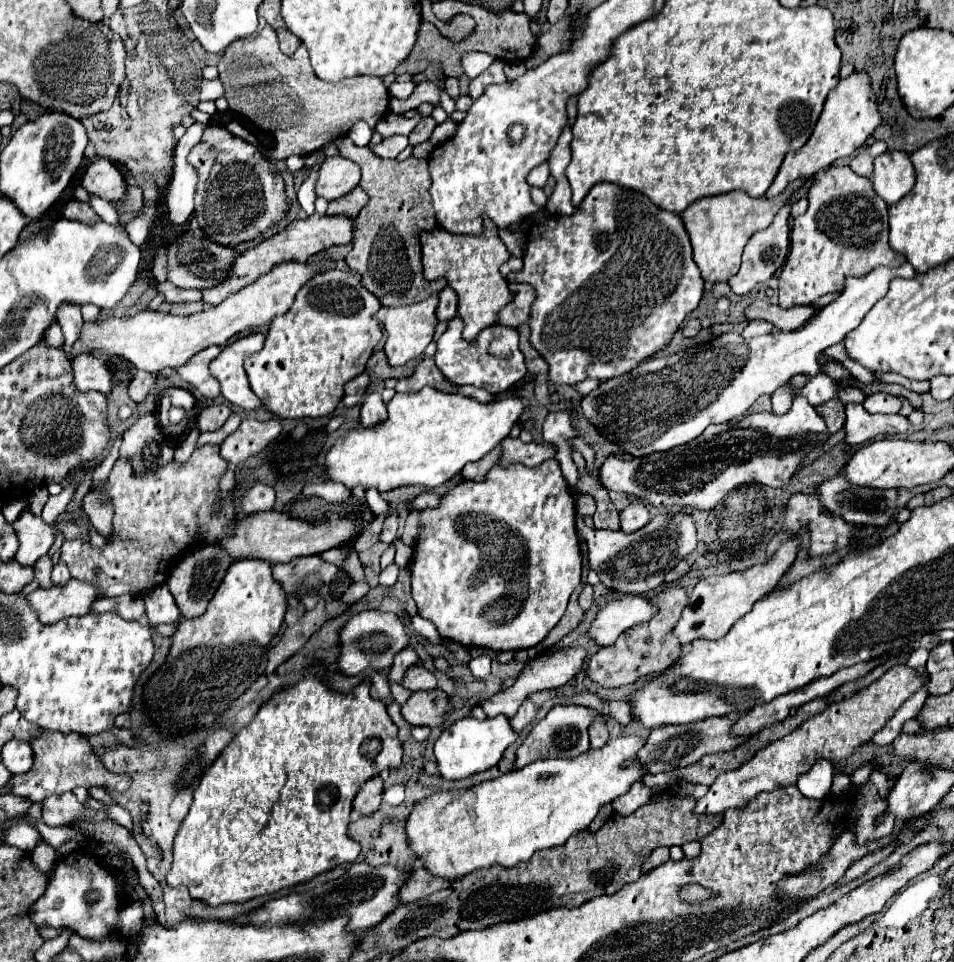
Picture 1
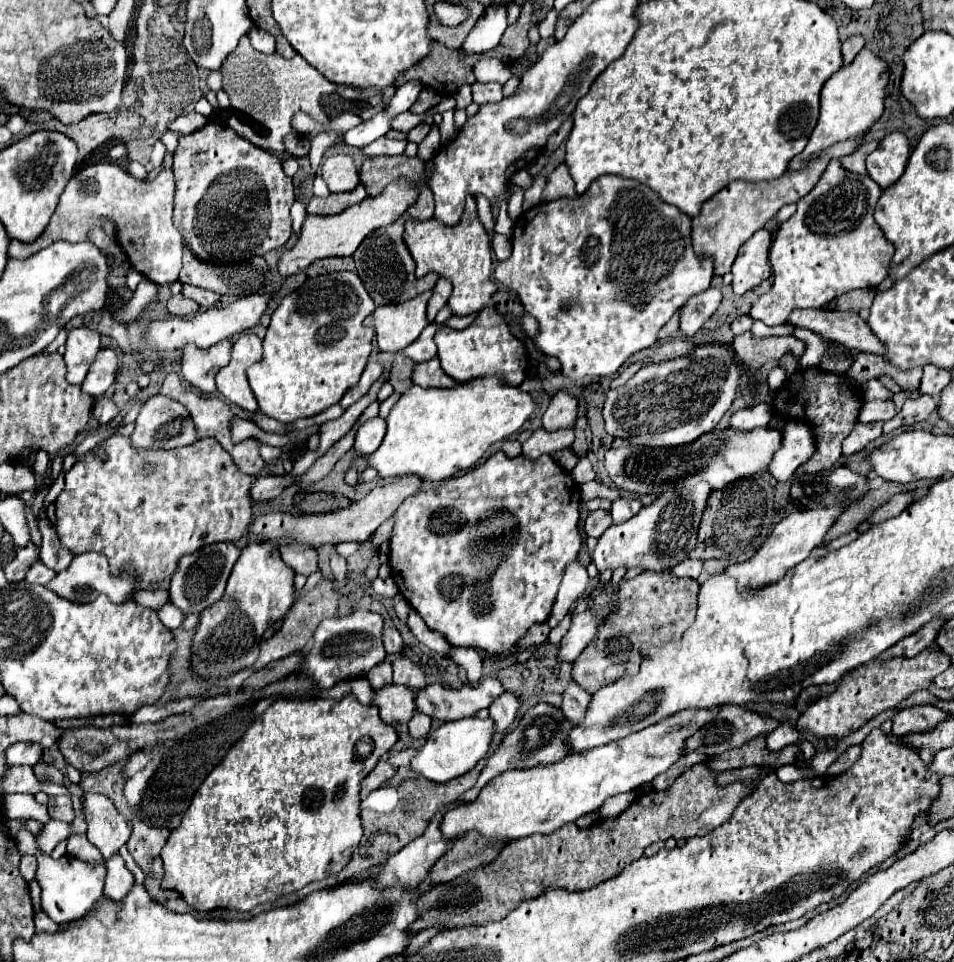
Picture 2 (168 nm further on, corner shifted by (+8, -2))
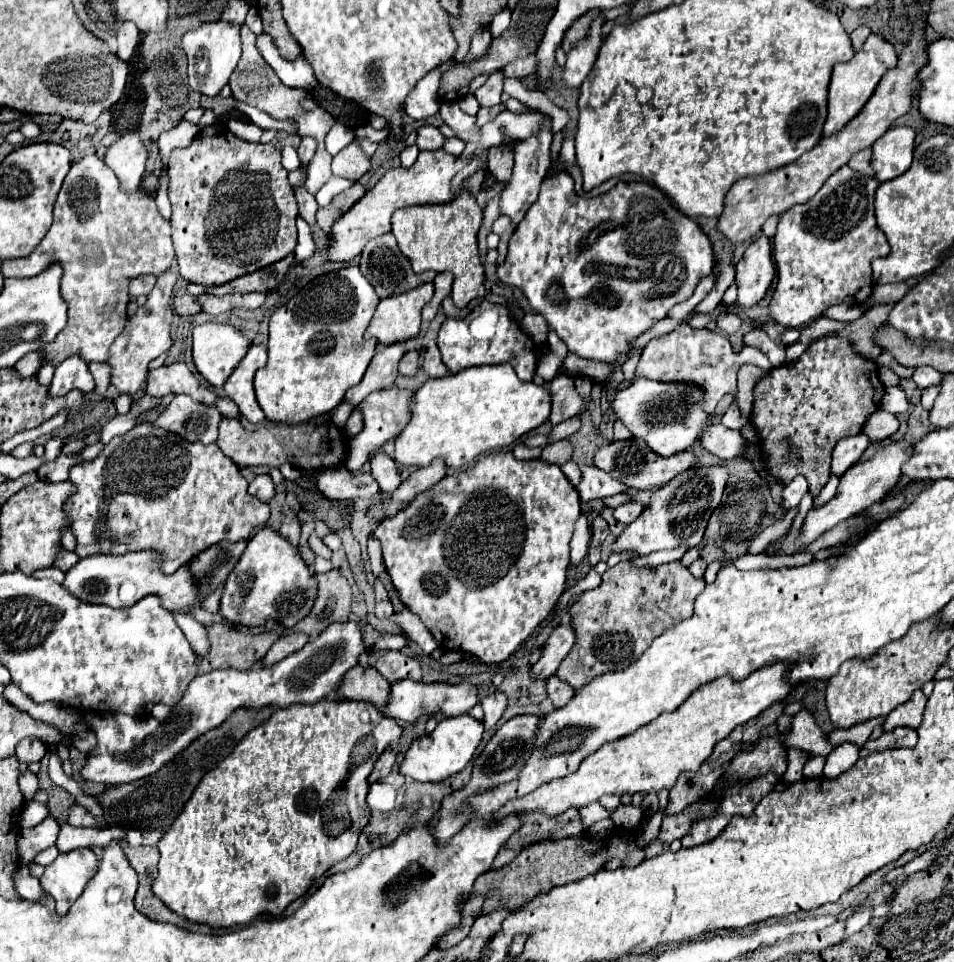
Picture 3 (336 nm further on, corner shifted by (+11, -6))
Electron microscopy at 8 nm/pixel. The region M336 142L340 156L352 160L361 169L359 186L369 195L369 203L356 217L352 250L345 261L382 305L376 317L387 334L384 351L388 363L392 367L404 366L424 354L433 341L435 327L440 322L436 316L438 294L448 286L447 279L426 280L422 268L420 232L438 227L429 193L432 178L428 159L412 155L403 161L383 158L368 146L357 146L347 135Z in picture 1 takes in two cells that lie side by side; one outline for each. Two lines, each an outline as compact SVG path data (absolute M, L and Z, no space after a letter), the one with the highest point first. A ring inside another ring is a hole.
M349 136L336 139L340 156L352 160L361 169L362 177L359 186L369 195L369 203L356 217L352 250L345 257L347 267L359 275L365 289L378 298L382 306L398 307L422 302L432 294L439 294L447 279L436 278L428 281L424 278L422 268L422 249L420 232L435 230L438 227L429 189L432 178L428 168L428 159L415 158L412 155L403 161L377 156L368 146L359 147Z
M432 294L422 302L398 307L382 306L377 311L377 320L387 334L384 351L390 366L404 366L410 360L417 358L417 356L419 357L420 354L424 354L427 345L433 341L435 327L440 322L436 316L438 301L438 295Z

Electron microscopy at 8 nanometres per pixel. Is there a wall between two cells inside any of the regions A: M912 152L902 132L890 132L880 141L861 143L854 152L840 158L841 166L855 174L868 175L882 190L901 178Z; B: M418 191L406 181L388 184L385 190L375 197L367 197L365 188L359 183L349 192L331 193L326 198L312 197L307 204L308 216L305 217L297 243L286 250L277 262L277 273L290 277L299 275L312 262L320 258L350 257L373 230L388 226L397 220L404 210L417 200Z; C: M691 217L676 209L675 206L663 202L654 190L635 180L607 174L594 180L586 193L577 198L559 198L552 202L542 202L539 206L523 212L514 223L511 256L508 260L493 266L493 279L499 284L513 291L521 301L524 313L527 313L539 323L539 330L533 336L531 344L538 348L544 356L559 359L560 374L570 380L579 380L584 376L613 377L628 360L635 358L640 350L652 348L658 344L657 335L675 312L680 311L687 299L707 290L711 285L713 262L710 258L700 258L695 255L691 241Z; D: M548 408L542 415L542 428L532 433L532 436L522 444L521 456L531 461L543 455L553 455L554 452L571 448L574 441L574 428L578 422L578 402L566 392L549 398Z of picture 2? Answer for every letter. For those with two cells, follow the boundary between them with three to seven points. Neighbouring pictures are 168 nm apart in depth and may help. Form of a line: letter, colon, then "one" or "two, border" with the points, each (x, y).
A: two, border (878, 141), (876, 147), (865, 158), (865, 169), (868, 174)
B: two, border (366, 197), (337, 213), (308, 214)
C: one
D: two, border (542, 426), (547, 431), (569, 429), (572, 432)

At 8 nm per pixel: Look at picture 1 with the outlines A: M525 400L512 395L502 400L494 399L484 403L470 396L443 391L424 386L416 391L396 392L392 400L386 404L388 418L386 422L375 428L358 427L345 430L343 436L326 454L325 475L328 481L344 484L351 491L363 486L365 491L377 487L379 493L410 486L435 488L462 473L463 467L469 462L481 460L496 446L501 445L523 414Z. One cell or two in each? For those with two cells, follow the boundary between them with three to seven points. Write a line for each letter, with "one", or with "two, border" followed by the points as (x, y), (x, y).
A: one

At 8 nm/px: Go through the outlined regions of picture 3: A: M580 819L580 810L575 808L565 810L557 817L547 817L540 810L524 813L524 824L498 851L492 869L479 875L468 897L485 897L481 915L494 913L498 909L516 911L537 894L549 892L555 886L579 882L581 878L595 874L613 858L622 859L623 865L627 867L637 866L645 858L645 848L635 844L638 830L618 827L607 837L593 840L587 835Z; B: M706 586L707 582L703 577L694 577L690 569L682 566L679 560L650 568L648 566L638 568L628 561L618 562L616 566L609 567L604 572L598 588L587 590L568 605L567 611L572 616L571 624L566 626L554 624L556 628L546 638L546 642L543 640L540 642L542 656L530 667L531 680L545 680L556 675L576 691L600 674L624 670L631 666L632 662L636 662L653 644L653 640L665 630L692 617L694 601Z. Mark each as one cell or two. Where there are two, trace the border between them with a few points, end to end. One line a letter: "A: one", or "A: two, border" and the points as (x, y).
A: two, border (585, 832), (577, 837), (533, 842), (505, 865), (492, 869)
B: two, border (571, 624), (575, 633), (575, 640), (557, 666), (555, 674)

